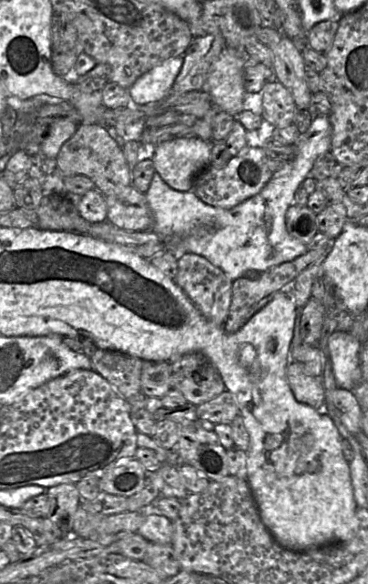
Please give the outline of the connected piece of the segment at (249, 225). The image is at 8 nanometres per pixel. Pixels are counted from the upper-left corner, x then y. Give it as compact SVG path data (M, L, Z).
M329 116L313 117L309 129L300 134L295 143L297 154L291 162L291 171L284 176L273 176L257 195L230 209L204 203L194 190L174 190L155 173L146 192L146 199L153 214L151 230L163 240L173 243L173 254L176 258L179 259L185 253L201 255L222 269L232 281L244 277L249 270L262 273L295 260L304 255L308 248L288 233L286 212L292 205L297 188L310 176L317 157L330 151L331 139L332 126Z

